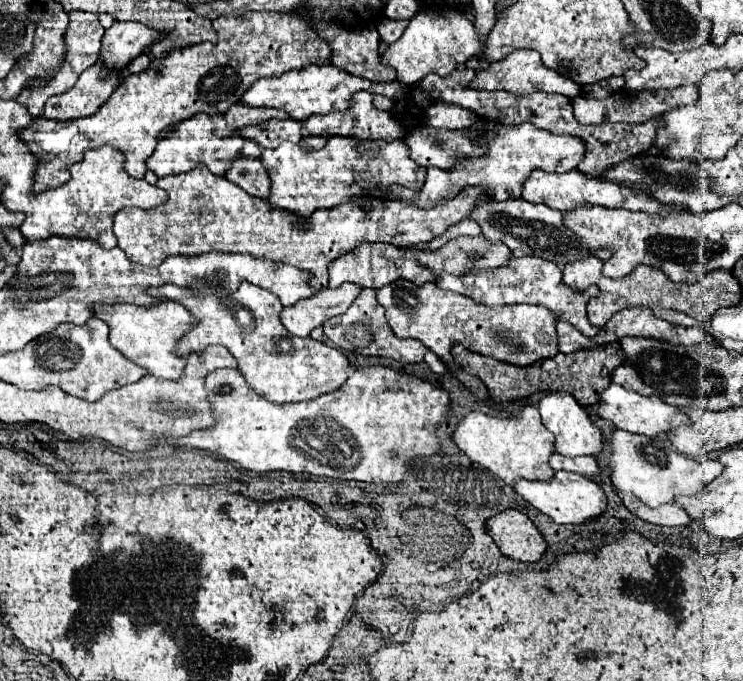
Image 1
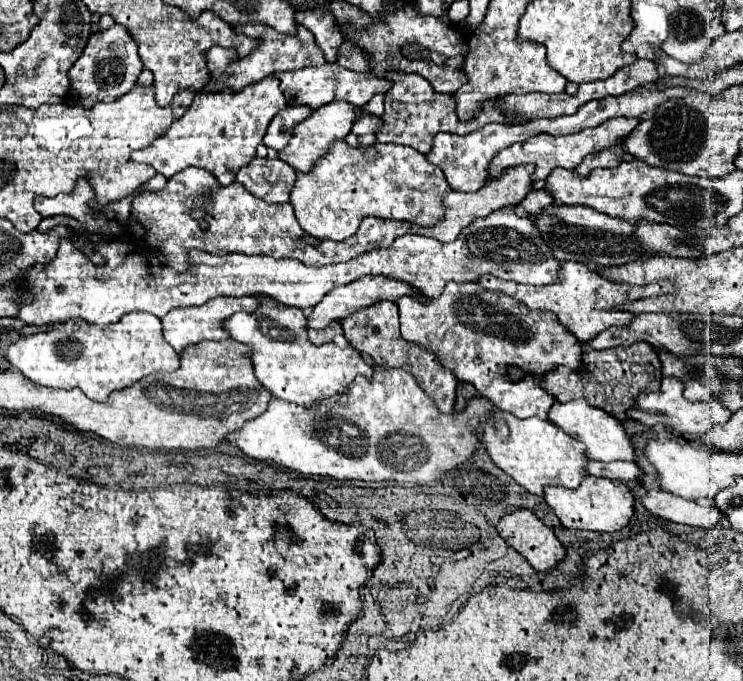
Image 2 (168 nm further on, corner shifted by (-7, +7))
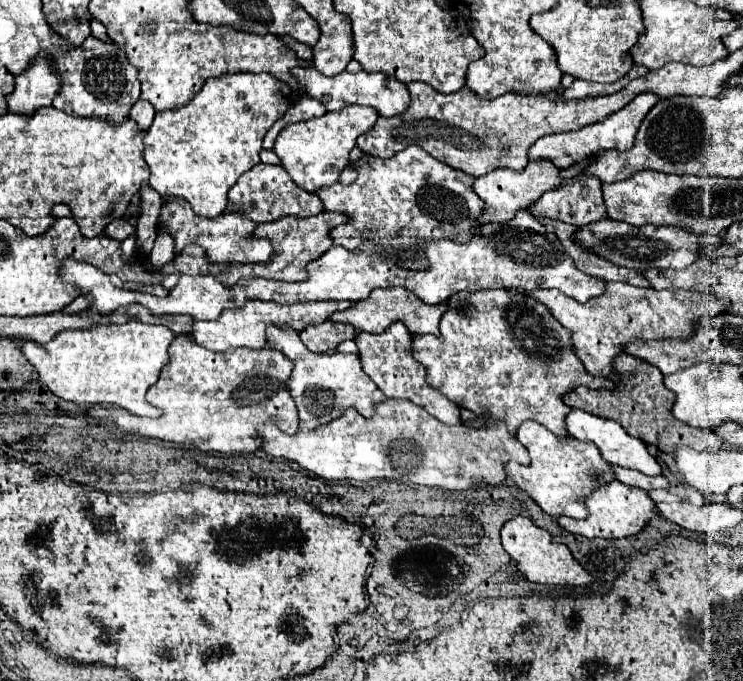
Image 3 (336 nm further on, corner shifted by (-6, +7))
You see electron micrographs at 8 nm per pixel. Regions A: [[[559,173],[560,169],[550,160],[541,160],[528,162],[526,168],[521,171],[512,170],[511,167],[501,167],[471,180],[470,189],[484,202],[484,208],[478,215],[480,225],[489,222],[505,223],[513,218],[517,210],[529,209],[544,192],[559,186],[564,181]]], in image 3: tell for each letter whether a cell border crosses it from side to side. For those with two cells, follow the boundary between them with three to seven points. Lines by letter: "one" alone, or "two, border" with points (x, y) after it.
A: one

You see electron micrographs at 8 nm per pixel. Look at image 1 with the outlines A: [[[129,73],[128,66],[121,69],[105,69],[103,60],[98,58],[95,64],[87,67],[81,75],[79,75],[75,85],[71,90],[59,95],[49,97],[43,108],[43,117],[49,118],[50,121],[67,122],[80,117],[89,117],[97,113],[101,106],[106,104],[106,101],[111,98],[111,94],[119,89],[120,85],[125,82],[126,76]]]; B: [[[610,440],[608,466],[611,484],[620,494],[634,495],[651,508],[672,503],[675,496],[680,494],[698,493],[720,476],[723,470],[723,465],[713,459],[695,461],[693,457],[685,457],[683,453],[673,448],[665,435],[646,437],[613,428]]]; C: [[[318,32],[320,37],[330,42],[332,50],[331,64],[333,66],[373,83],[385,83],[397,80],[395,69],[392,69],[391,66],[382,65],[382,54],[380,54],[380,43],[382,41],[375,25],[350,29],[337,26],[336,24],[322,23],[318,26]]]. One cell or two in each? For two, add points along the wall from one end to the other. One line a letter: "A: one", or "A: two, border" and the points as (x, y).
A: one
B: one
C: one

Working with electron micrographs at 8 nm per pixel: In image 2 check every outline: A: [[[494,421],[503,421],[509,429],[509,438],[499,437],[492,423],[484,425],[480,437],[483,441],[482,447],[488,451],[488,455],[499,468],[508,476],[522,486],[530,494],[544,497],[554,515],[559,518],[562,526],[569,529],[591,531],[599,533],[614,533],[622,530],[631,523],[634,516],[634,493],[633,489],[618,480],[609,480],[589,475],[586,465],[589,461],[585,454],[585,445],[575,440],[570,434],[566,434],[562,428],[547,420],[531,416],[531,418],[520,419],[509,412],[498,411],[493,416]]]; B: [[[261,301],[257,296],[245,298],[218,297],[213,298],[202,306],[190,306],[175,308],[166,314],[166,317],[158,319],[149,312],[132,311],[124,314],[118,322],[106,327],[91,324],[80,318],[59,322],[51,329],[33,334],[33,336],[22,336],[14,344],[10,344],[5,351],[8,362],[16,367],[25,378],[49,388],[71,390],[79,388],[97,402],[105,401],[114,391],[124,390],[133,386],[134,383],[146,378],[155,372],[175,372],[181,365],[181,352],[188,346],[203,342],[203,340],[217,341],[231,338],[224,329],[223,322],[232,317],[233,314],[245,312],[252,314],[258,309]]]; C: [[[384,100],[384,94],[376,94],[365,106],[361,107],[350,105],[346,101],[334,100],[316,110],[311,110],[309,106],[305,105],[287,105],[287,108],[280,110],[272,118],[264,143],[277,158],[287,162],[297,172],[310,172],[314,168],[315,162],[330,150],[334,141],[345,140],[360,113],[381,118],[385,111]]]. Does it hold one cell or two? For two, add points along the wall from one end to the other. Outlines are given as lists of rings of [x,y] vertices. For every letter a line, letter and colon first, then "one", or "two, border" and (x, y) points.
A: two, border (589, 475), (574, 488), (550, 485), (544, 490), (543, 496)
B: two, border (161, 319), (163, 339), (179, 355)
C: two, border (313, 110), (310, 115), (292, 130), (287, 143), (275, 154)

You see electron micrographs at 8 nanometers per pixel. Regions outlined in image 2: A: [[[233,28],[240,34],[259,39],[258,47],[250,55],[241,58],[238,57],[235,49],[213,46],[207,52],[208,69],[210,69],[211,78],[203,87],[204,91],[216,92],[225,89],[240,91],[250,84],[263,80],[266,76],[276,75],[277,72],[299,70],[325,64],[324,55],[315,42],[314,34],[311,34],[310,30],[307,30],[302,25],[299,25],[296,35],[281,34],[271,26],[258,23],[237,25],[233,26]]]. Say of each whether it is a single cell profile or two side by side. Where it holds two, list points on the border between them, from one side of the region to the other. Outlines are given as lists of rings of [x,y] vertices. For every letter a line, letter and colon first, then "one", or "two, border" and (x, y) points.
A: one

